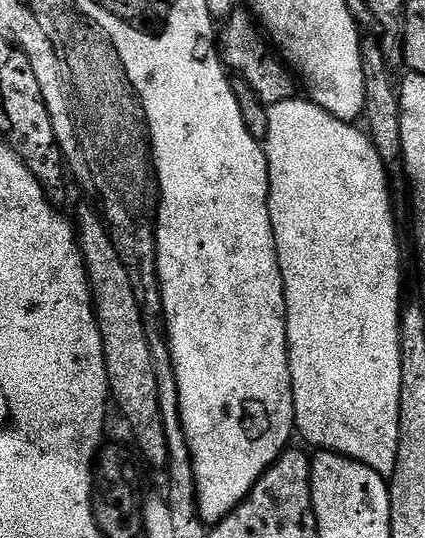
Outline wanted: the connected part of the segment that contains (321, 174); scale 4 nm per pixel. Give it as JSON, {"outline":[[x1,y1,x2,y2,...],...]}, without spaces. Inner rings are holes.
{"outline":[[296,96,285,100,284,102,273,102,266,107,268,114,268,134,265,139,265,149,267,151,267,167,269,168,269,216,273,224,273,236,275,237,275,247,277,248,277,260,281,268,281,276,283,277,283,291,285,292,285,312,287,313,287,355,289,356,289,372,293,380,293,404,295,405,295,428,298,437,303,437,308,442,308,447,315,446,319,450,332,450,334,454,344,454,346,458,357,460,361,464,365,464,369,468,373,468,373,472,384,476,390,476,395,470,397,464,397,448,399,447,399,409,401,408,401,344,399,343,399,316,401,313,401,301,399,297,403,294,403,266,399,261,402,260,403,254,399,251,399,230,395,227,395,214,391,211,391,190,387,187,387,177,389,171,384,166,381,156,377,152,377,148,371,143,370,137,362,129,358,130,358,125,342,122,337,120,329,112,325,112,316,102,304,100,302,97]]}

